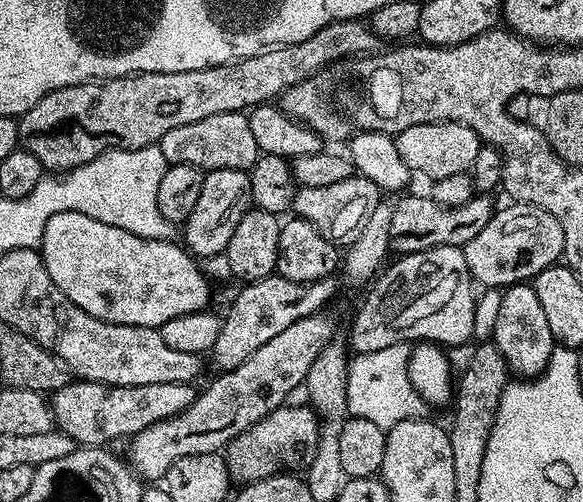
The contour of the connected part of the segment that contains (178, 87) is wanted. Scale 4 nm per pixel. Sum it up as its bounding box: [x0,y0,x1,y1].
[17,19,379,174]

